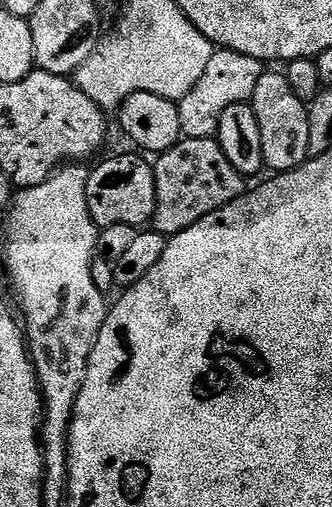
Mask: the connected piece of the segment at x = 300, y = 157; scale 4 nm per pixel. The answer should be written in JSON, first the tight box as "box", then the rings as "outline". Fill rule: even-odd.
{"box":[250,70,310,172],"outline":[[[265,70],[250,100],[254,117],[258,117],[258,130],[262,133],[262,157],[269,172],[293,171],[308,162],[310,156],[310,121],[308,107],[290,89],[290,81],[279,70]]]}

